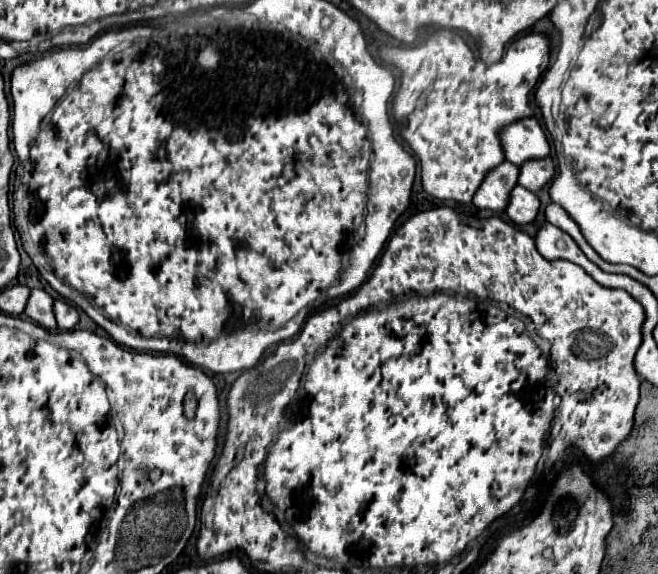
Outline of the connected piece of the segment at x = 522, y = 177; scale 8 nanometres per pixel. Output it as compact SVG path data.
M550 157L546 159L530 159L520 165L518 185L526 187L528 191L538 191L544 187L554 175L554 163Z

